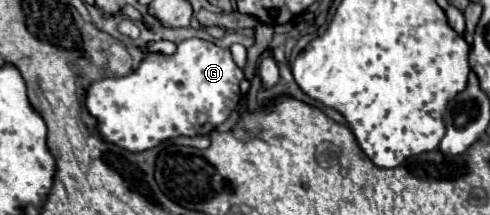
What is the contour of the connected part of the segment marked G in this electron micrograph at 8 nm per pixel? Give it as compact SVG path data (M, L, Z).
M191 38L183 40L173 56L149 54L131 74L105 78L99 80L97 84L91 84L85 104L87 110L97 118L97 130L101 132L105 142L111 142L131 152L143 152L169 138L209 134L215 126L225 122L227 116L239 104L241 80L243 80L243 70L233 62L229 48L221 48L207 40Z

